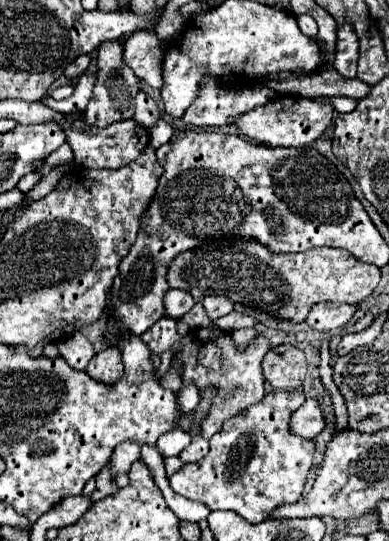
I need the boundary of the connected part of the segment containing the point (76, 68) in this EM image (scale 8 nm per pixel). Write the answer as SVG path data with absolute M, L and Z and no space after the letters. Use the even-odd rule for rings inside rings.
M86 54L86 56L78 56L68 68L66 68L66 78L78 78L78 76L82 76L86 70L88 70L88 64L90 64L90 56Z

